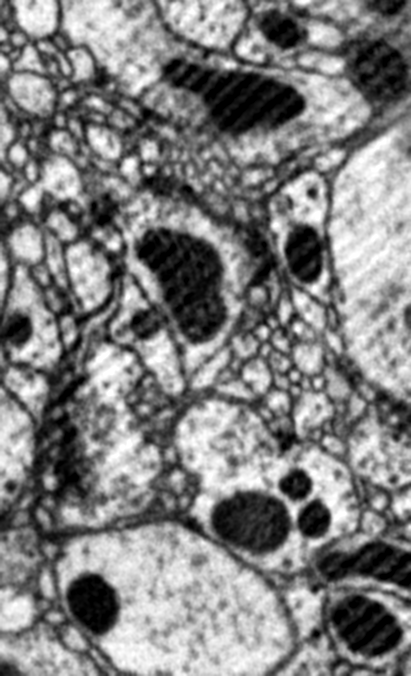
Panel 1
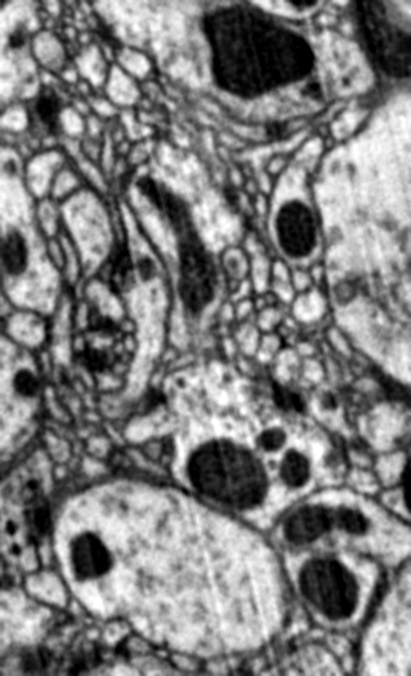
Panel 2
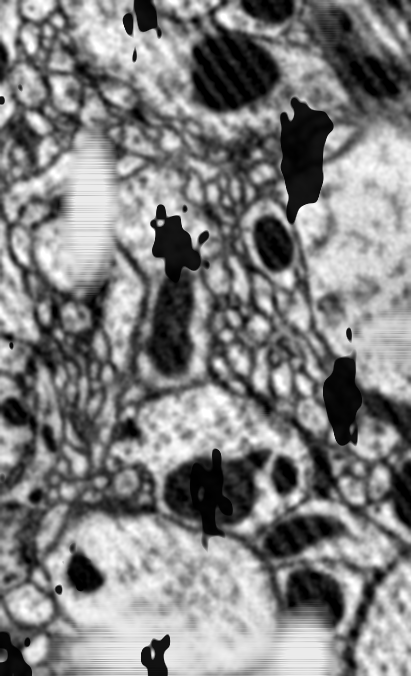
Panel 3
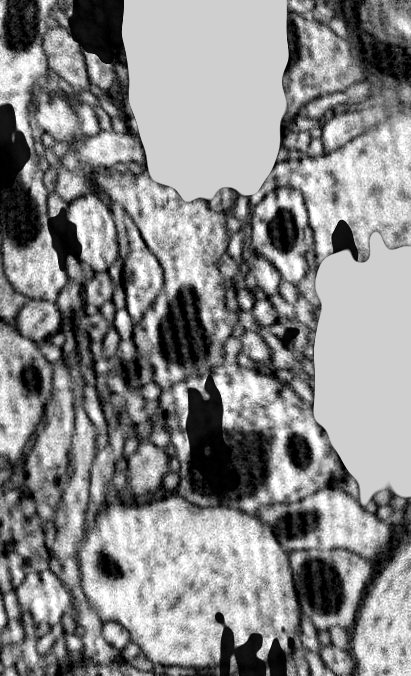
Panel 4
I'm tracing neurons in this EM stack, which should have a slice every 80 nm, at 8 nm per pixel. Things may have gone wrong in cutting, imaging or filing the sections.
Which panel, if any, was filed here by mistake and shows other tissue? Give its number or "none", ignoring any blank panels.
none

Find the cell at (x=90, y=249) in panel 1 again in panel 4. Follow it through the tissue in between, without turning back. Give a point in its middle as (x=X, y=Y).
(x=92, y=235)

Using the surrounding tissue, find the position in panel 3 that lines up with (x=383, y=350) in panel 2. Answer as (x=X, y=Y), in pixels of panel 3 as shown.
(x=367, y=361)

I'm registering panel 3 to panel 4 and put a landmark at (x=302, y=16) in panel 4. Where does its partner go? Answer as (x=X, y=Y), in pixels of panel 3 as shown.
(x=271, y=40)

